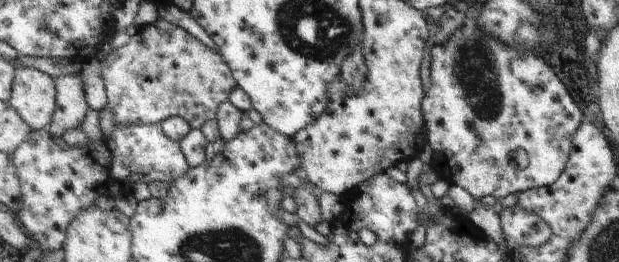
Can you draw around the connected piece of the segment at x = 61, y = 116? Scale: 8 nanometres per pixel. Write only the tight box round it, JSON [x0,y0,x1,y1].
[47,71,89,135]

